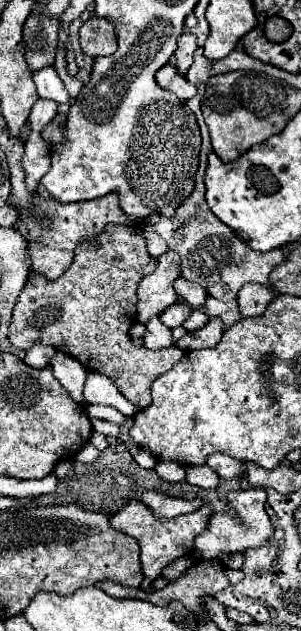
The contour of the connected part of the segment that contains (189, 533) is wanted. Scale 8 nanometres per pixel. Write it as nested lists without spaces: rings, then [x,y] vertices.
[[[115,514],[111,518],[111,526],[115,530],[137,538],[141,546],[141,562],[143,562],[143,574],[145,574],[139,586],[141,590],[147,590],[157,578],[161,578],[161,572],[167,564],[193,552],[193,542],[209,526],[209,518],[211,514],[183,514],[171,520],[161,520],[155,514]]]

